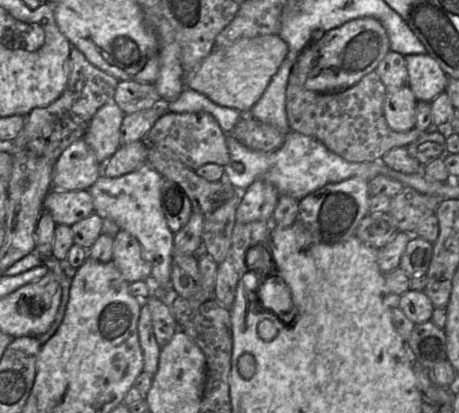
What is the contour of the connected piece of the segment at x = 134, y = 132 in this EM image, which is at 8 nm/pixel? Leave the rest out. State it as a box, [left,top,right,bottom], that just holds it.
[120,99,168,146]

